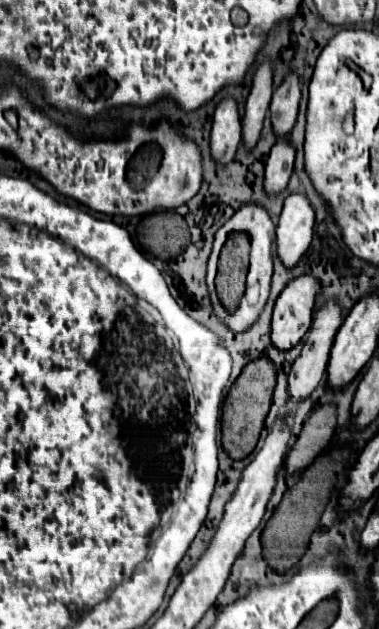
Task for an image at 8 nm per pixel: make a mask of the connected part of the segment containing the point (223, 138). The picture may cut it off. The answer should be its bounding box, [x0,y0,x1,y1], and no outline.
[210,96,242,164]

